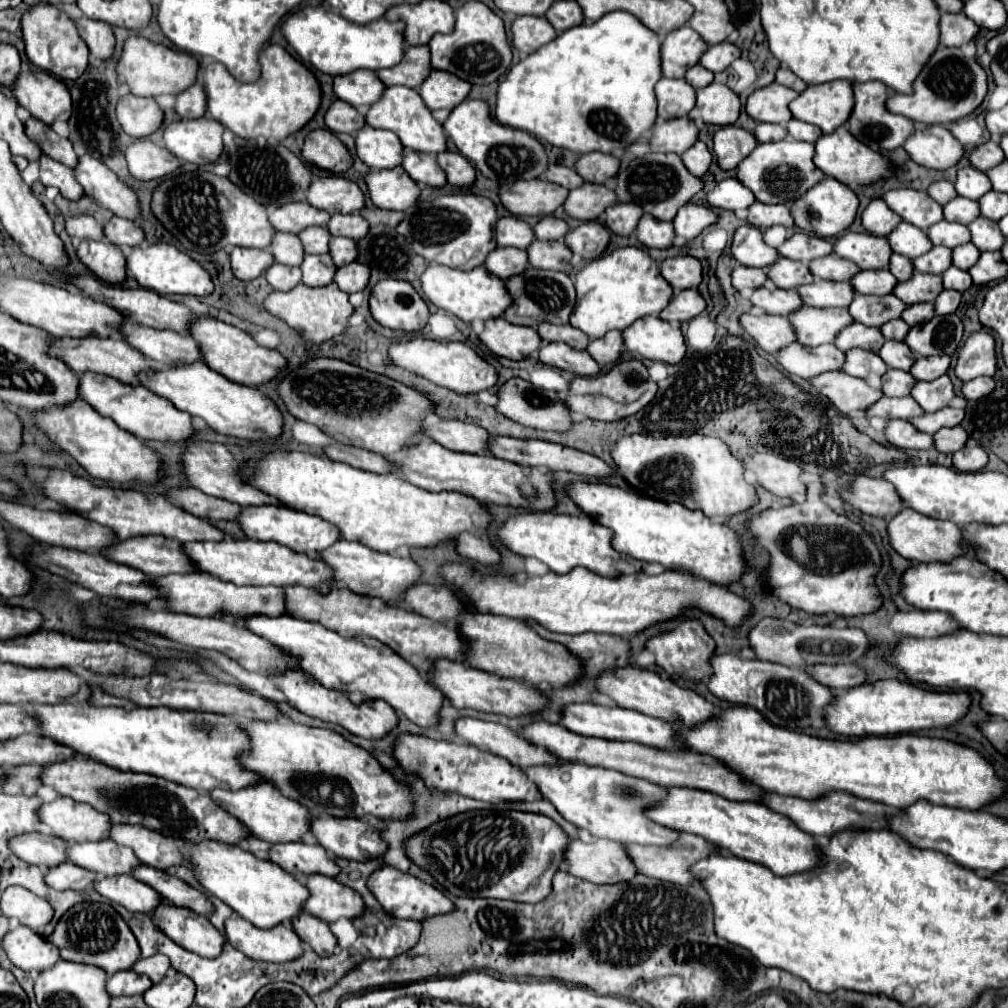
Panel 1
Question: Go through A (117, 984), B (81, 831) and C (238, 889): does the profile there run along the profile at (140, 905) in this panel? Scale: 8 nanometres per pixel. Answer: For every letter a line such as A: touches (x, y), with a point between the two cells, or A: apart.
A: apart
B: apart
C: apart

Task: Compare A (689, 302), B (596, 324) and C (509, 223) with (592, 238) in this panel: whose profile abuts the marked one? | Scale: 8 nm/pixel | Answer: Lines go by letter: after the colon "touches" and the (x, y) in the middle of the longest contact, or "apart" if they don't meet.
A: apart
B: touches (594, 258)
C: apart

